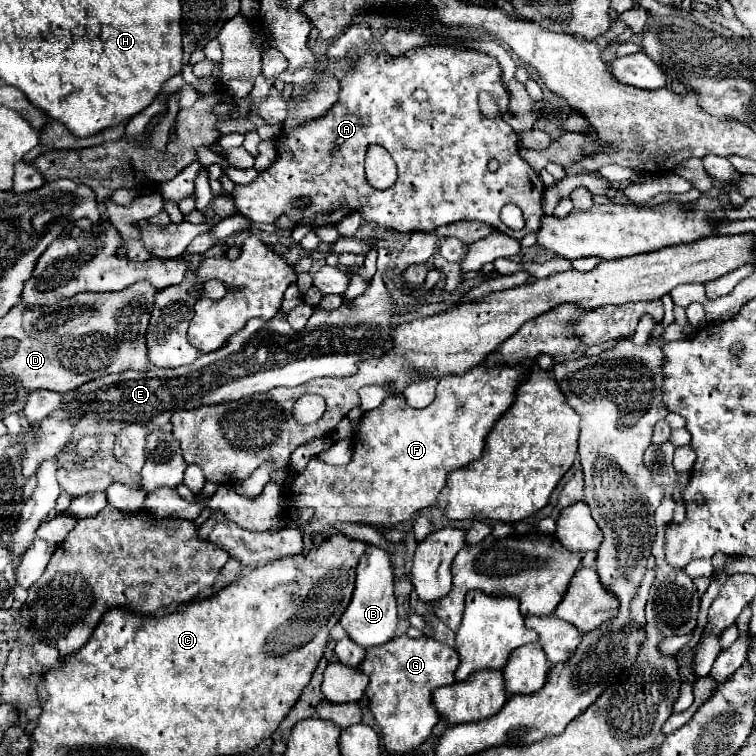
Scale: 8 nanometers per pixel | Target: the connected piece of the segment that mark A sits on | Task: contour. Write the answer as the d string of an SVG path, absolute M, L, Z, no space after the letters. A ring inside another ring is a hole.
M428 45L410 49L400 57L388 53L374 55L364 53L350 69L348 75L340 79L340 97L328 113L318 119L306 121L294 127L286 135L278 135L276 143L276 163L262 171L252 183L236 185L232 197L244 217L254 225L276 225L280 215L290 215L294 225L336 225L350 213L360 213L362 219L374 221L376 225L392 231L412 233L412 231L434 231L440 225L456 221L482 221L496 231L510 235L520 241L524 235L540 229L542 219L542 193L544 183L538 173L522 161L518 155L516 131L502 119L508 107L508 91L502 83L502 71L496 57L486 55L476 49L448 47L448 45ZM424 89L428 93L426 101L416 101L414 91ZM478 93L490 93L498 103L498 115L488 119L478 107ZM368 145L382 145L394 159L398 167L398 179L392 187L380 191L374 189L364 175L364 155ZM496 159L500 167L490 173L488 161ZM310 197L308 209L296 209L294 199ZM514 203L526 215L526 227L522 231L512 231L500 221L500 209Z

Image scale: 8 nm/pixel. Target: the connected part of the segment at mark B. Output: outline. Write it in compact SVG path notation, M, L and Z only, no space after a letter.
M366 545L366 553L362 555L356 569L356 589L346 613L340 619L340 625L346 629L348 637L362 647L384 645L394 637L398 623L396 613L396 597L394 597L394 567L388 551Z

